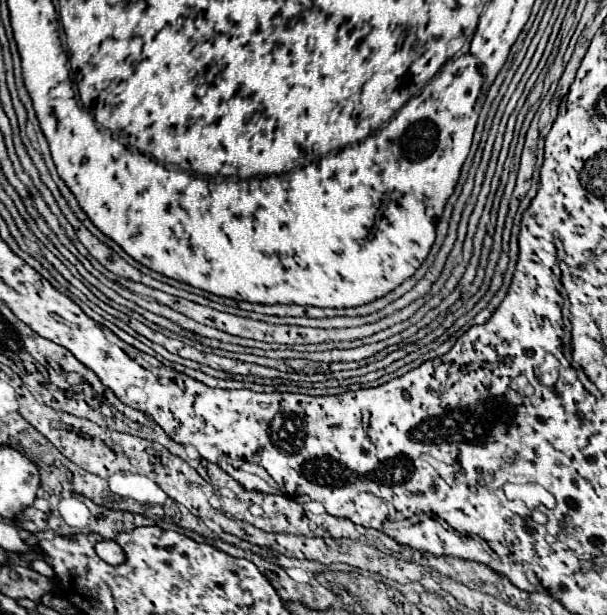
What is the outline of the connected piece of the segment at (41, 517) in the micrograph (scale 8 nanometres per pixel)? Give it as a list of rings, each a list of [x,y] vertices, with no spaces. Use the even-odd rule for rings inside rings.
[[[27,507],[21,515],[21,521],[17,523],[19,527],[27,529],[29,533],[39,533],[47,529],[47,515],[35,507]]]

